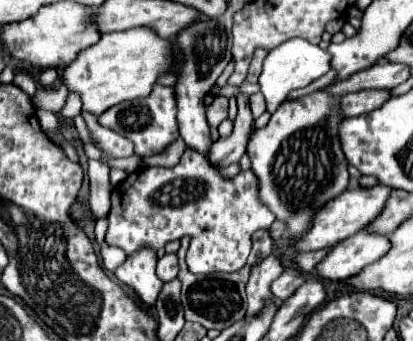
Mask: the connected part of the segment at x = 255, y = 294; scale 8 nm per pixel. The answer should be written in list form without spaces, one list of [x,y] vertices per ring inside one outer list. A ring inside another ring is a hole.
[[[267,255],[251,267],[251,277],[247,283],[247,301],[249,301],[247,317],[257,315],[261,311],[265,299],[273,299],[277,305],[283,303],[277,297],[273,297],[269,291],[271,283],[281,275],[281,271],[283,271],[283,265],[275,255]]]

